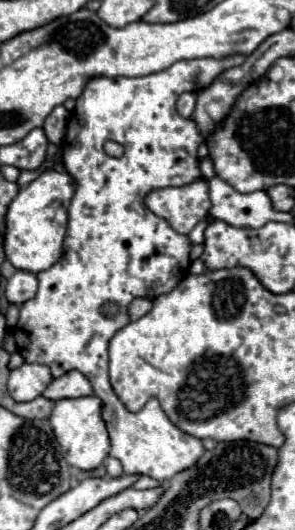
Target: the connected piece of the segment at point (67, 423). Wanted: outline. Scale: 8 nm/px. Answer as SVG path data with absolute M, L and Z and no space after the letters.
M97 396L59 400L53 408L51 418L49 418L51 428L55 432L55 438L63 448L65 460L79 470L99 468L109 454L111 442L109 442L109 434L105 428L105 420L101 416L101 408L103 408L103 402Z

